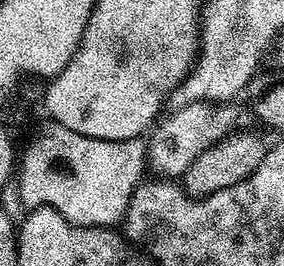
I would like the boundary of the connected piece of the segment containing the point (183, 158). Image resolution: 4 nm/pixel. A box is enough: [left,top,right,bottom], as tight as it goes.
[146,101,239,179]

